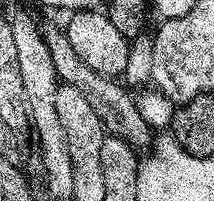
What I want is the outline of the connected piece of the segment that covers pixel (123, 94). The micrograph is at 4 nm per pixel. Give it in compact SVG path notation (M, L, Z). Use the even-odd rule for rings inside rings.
M51 28L46 29L45 35L49 54L53 57L53 67L57 70L60 81L81 90L81 94L85 94L85 99L89 101L89 106L93 106L97 118L101 118L104 133L129 142L136 150L146 149L152 143L153 129L144 118L141 118L136 97L118 79L102 76L89 70L89 66L85 66L85 62L81 62L80 56L74 52L66 31L59 29L58 32L57 29Z

